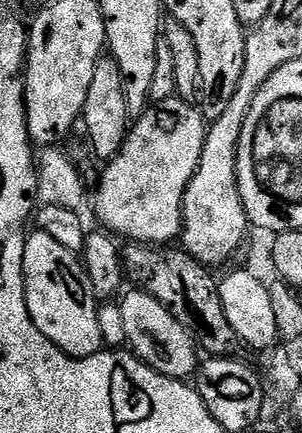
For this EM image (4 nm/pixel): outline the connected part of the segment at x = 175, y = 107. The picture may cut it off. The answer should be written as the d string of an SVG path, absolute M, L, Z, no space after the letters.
M175 96L165 98L164 101L151 105L137 119L138 122L129 127L128 133L122 141L121 150L105 164L106 171L98 182L98 195L93 195L92 210L98 213L107 231L115 235L123 234L134 244L170 244L182 233L182 201L184 192L196 172L202 159L204 144L206 143L207 119L197 105L189 106L189 101Z

